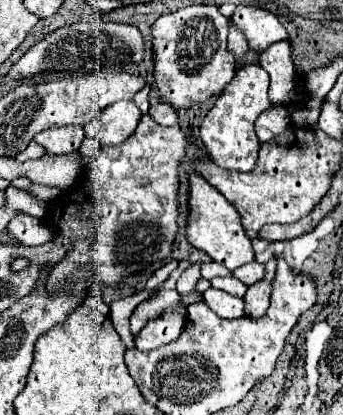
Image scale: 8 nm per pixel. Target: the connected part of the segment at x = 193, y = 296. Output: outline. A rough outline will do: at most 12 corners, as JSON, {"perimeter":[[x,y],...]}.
{"perimeter":[[200,279],[196,291],[180,295],[180,305],[148,321],[134,347],[150,351],[180,337],[186,309],[202,301],[210,281]]}

